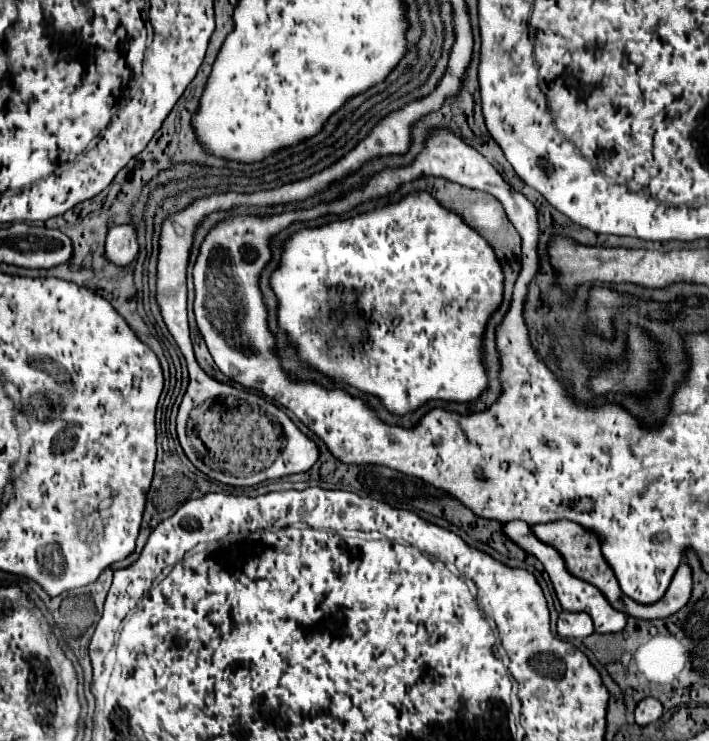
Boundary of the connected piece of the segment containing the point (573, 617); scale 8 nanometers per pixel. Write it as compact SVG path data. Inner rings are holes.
M560 613L558 617L558 635L564 639L584 639L594 633L590 615L586 613Z

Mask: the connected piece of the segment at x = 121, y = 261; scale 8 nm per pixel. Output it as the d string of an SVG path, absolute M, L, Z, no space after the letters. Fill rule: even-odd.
M118 225L108 231L106 237L106 261L118 267L130 265L138 255L136 233L130 225Z

